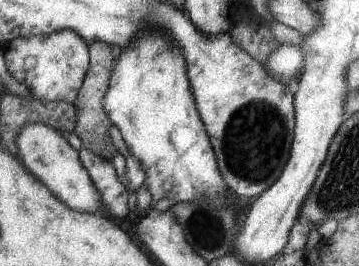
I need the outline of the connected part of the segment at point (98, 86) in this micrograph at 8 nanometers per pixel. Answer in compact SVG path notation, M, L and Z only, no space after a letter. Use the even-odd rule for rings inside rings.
M93 42L88 46L90 56L90 66L86 73L84 84L79 90L76 100L72 103L77 114L74 133L83 141L82 149L87 149L107 161L111 161L118 154L115 144L113 144L113 125L109 116L104 110L104 98L109 88L109 78L113 74L115 58L112 54L112 46L103 42Z

